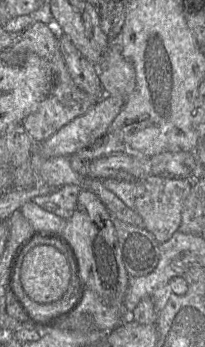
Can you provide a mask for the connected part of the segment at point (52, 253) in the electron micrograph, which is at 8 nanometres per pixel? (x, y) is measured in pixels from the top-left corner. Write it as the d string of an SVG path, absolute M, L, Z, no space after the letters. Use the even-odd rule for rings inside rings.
M37 245L30 249L20 266L20 280L25 293L41 304L59 300L71 280L68 260L66 252L51 245Z

